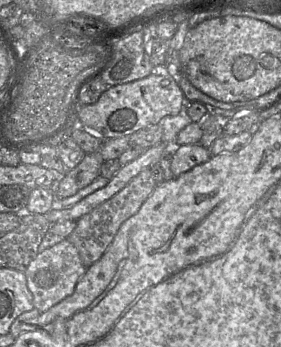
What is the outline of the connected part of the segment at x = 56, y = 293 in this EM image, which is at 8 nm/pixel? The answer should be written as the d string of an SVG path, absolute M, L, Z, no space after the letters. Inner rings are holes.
M68 238L39 252L25 271L27 286L33 296L34 307L42 313L70 296L78 281L86 273L86 269L78 250Z

